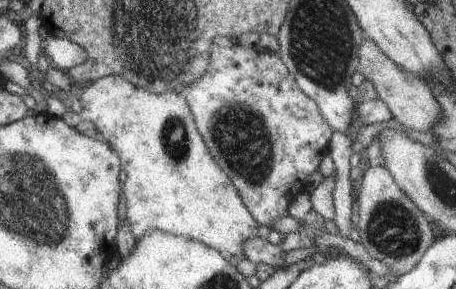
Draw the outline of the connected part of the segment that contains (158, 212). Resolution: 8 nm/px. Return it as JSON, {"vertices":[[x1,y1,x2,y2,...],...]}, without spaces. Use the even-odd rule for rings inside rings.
{"vertices":[[107,75,83,85,77,95,83,107,80,118,91,120,119,155,121,168,127,175,121,184,126,200,125,216,135,240,148,230,157,229,202,242,222,254,232,265,245,259,242,242,257,237,259,224,243,204,231,179,216,165,181,94,173,88,157,94,147,92,119,75]]}

